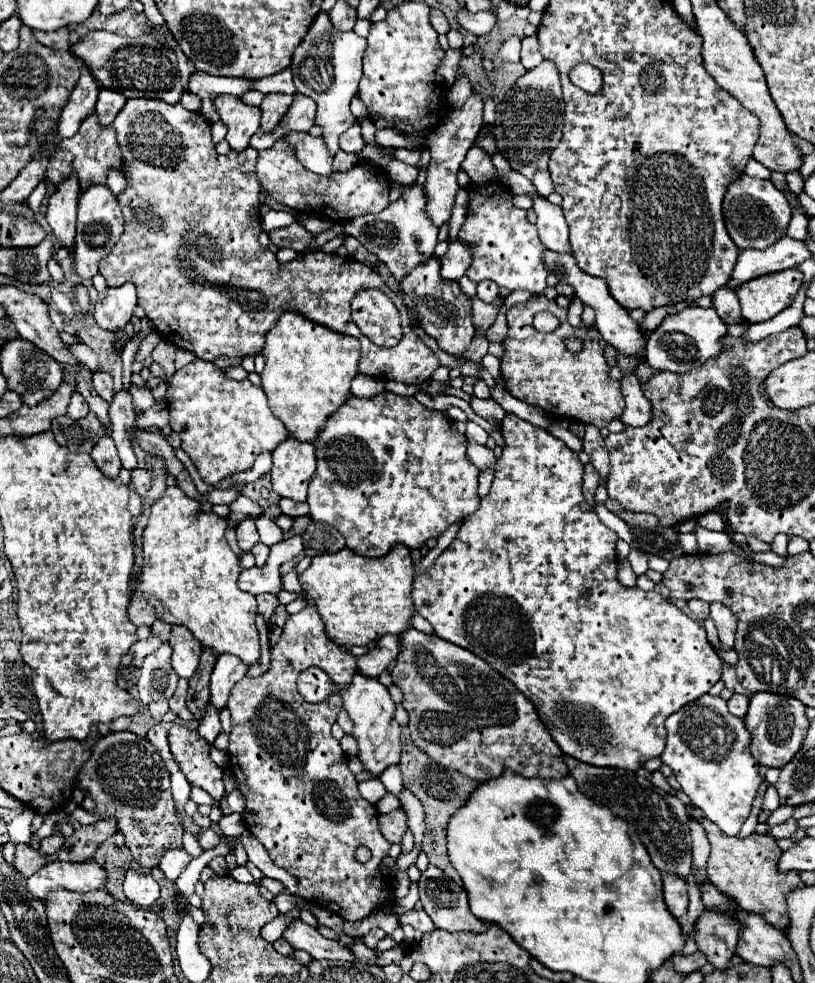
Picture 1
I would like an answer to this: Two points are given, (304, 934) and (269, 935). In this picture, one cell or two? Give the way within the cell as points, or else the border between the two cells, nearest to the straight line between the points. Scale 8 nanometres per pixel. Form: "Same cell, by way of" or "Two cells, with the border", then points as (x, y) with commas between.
Two cells, with the border (282, 937), (283, 931), (285, 931), (285, 929), (287, 928), (289, 921), (291, 921), (291, 919), (299, 917)

